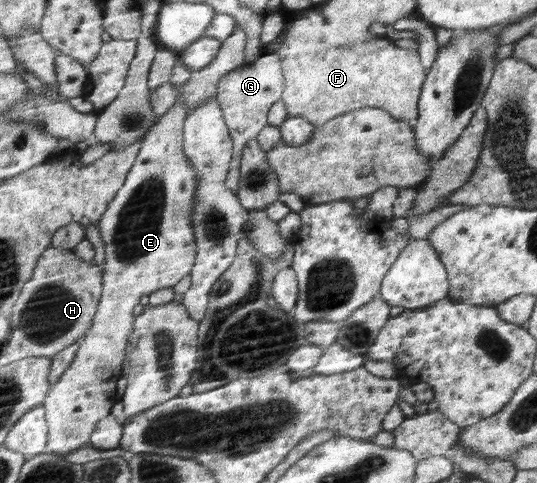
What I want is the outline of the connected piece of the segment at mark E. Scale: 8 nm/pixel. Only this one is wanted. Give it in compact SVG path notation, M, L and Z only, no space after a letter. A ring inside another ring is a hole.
M179 57L170 83L176 85L180 98L146 134L125 187L102 217L100 226L107 261L105 291L94 326L82 339L73 366L62 381L53 386L46 399L50 426L48 453L64 457L92 443L98 425L122 400L119 382L124 377L123 367L140 300L163 288L178 286L197 266L199 245L192 214L198 192L198 169L185 148L185 124L193 82L194 71Z

